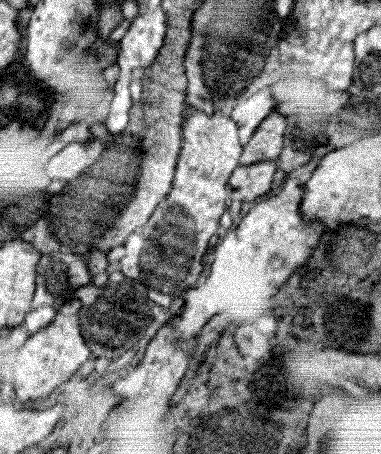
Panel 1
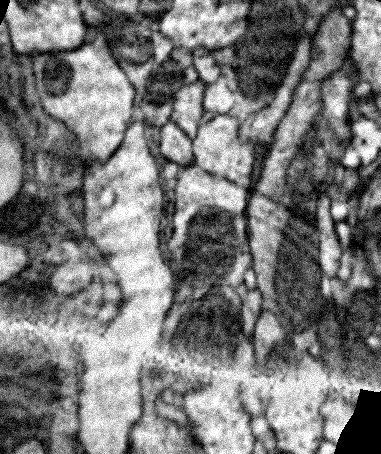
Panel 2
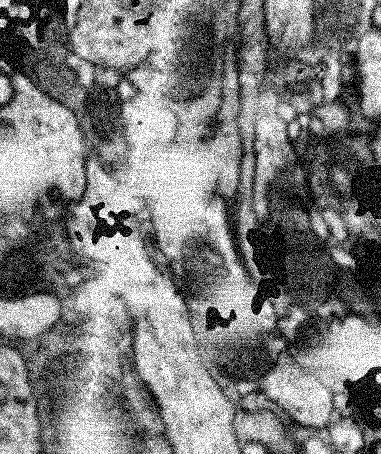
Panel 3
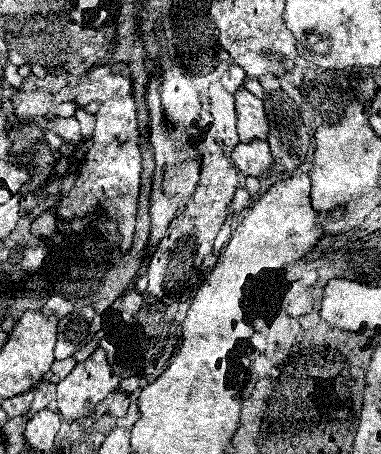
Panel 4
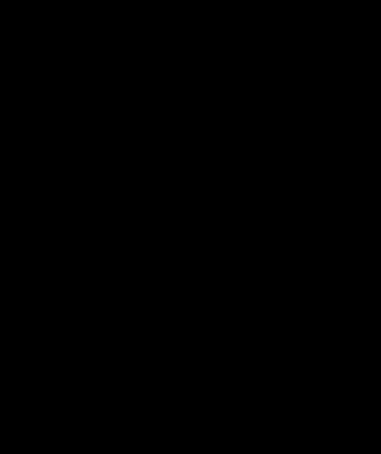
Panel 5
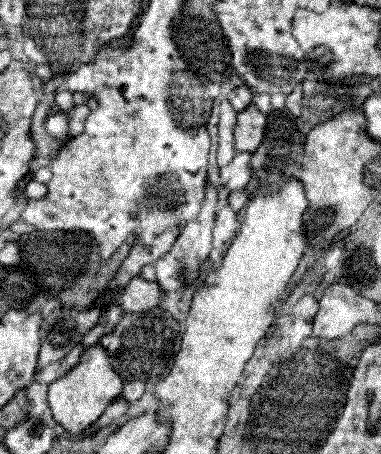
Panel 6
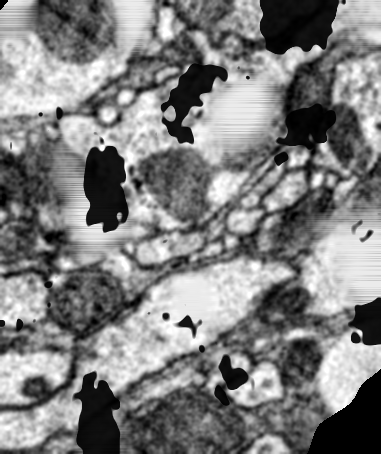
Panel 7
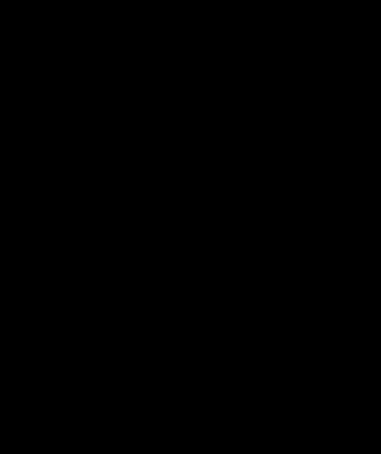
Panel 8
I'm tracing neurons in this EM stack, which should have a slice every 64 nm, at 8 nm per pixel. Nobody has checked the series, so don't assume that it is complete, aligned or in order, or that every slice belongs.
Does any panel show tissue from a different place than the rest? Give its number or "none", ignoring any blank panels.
none

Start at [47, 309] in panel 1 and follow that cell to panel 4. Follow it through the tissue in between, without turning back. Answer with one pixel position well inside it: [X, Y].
[84, 353]

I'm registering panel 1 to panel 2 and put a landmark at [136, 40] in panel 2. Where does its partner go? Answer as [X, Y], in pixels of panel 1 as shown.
[358, 113]

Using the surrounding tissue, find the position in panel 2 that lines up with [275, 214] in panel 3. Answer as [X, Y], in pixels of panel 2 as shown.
[290, 229]

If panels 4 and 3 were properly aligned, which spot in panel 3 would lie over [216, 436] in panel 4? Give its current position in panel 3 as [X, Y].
[179, 447]

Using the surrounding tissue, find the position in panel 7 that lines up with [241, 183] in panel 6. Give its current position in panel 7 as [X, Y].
[246, 230]

